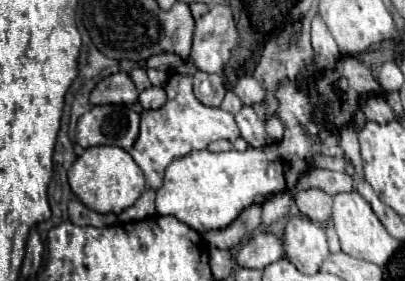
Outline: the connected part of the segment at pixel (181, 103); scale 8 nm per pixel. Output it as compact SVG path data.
M175 72L169 76L165 82L165 92L167 92L167 102L163 108L157 110L143 110L141 112L141 128L139 136L131 148L131 156L137 162L137 166L143 170L147 178L147 186L151 190L159 190L163 184L163 174L165 166L179 156L185 156L187 150L203 150L209 146L209 142L215 140L229 140L233 142L239 138L239 130L235 124L233 114L221 110L221 108L211 108L201 104L195 94L193 94L193 76Z

